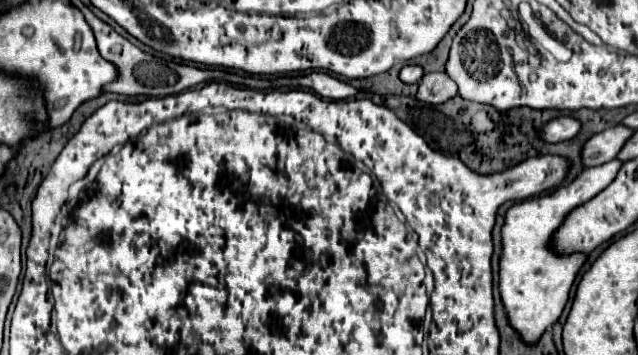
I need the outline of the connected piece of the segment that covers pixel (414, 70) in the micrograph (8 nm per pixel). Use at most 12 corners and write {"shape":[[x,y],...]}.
{"shape":[[404,66],[398,78],[416,84],[422,78],[420,66]]}

